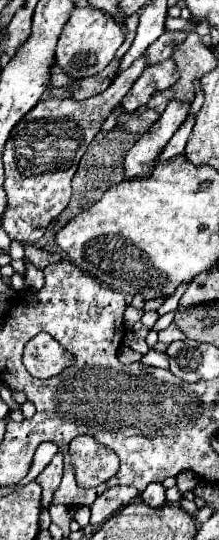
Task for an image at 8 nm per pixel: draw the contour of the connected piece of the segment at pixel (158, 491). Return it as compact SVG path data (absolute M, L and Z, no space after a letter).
M151 483L147 485L147 489L141 493L141 499L147 503L147 505L153 505L153 507L161 507L165 503L165 487L161 483Z

